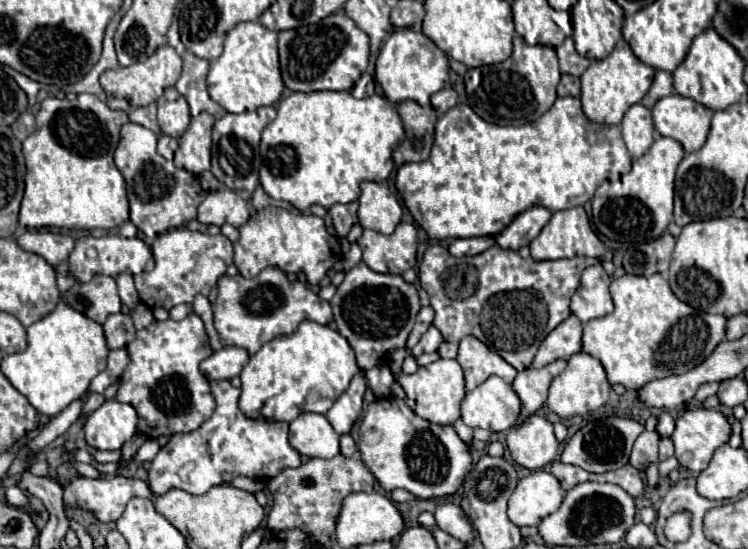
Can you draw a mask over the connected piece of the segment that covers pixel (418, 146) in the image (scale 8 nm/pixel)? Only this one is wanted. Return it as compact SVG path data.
M404 100L396 104L396 110L402 118L406 140L394 150L392 158L396 164L406 162L422 162L430 156L430 148L434 144L434 126L438 120L438 114L434 110L434 116L426 112L420 104L412 100Z

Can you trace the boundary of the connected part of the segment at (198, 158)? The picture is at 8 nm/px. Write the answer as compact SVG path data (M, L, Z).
M202 112L192 118L188 130L180 136L180 148L174 154L174 164L192 174L210 170L210 148L212 148L212 126L214 116Z

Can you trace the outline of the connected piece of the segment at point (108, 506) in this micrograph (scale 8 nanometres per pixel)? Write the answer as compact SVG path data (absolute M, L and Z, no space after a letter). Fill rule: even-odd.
M74 478L64 488L64 506L80 506L92 510L102 522L116 522L128 500L134 496L150 498L152 492L146 482L136 478Z

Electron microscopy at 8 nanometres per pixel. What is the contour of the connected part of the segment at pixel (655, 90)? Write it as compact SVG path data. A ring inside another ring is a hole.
M658 70L658 72L656 72L656 78L654 78L654 84L652 84L652 88L648 90L646 98L642 100L642 104L648 106L648 108L652 108L660 98L672 94L672 92L674 92L672 82L674 82L674 80L672 80L672 74L670 74L670 72Z

